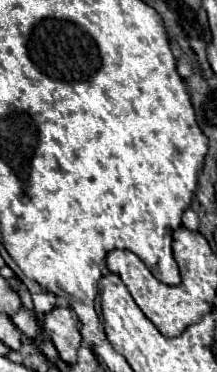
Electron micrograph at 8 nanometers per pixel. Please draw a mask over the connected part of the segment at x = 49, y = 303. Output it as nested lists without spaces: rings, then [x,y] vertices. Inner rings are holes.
[[[34,293],[32,299],[34,299],[34,307],[36,307],[38,315],[44,315],[52,307],[56,307],[56,297],[52,293]]]

